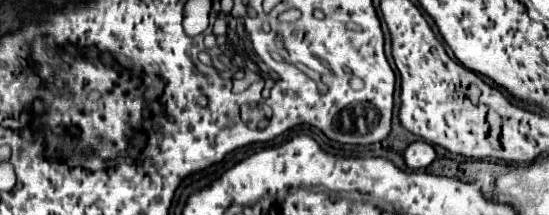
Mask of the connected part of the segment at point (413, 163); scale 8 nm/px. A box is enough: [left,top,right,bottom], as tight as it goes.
[404,140,436,170]

